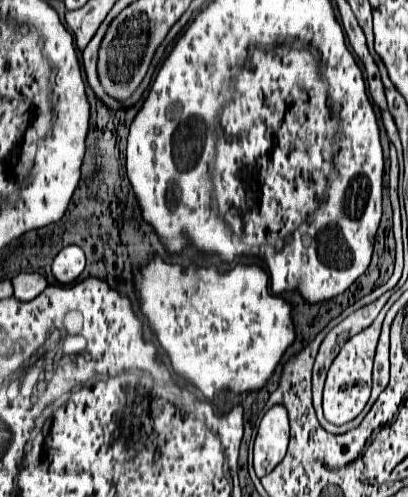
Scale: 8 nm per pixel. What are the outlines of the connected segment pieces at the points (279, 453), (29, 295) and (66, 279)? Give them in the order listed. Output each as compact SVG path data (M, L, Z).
M283 405L271 407L261 419L255 437L255 473L265 477L273 471L285 457L289 443L289 421Z
M19 273L13 277L13 297L19 301L31 301L35 299L43 289L47 287L47 281L39 273Z
M69 245L57 253L57 257L53 261L53 275L59 283L69 285L81 275L83 267L85 267L85 255L83 255L81 247Z

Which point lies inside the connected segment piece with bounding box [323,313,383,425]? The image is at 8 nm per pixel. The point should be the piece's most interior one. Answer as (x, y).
(348, 386)

